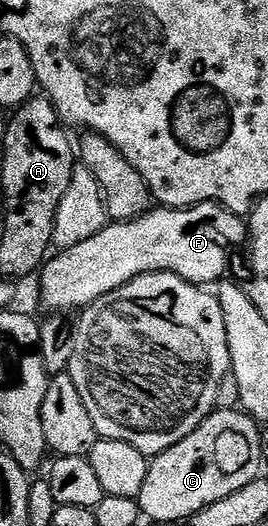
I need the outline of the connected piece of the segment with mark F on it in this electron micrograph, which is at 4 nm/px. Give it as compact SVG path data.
M204 201L201 205L191 205L187 209L153 207L134 221L106 224L105 229L99 231L99 235L91 235L87 243L79 243L79 247L62 249L56 255L50 256L39 273L41 301L49 308L49 311L69 311L65 309L84 311L103 295L148 273L173 273L195 286L209 287L209 284L212 286L226 276L225 268L229 265L229 249L235 248L236 245L244 246L246 241L246 222L220 203Z

